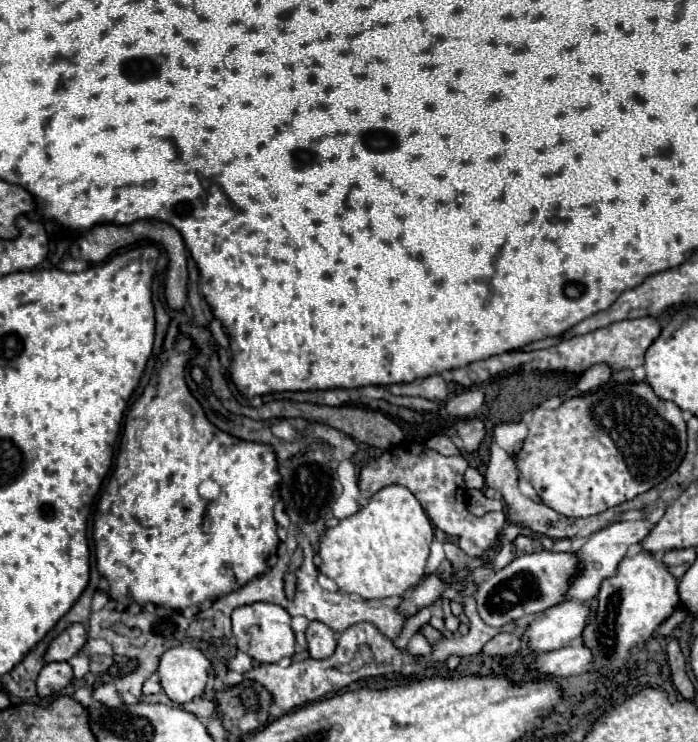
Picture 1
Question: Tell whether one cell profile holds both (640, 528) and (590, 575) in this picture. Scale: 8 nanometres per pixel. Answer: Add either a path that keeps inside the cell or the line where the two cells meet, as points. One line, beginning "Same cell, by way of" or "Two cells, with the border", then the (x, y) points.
Same cell, by way of (630, 529), (607, 540), (595, 543), (589, 567)

